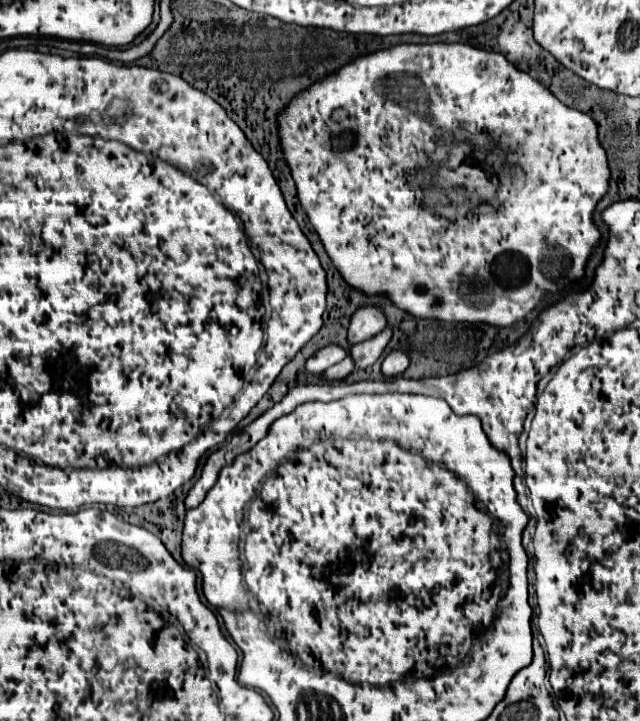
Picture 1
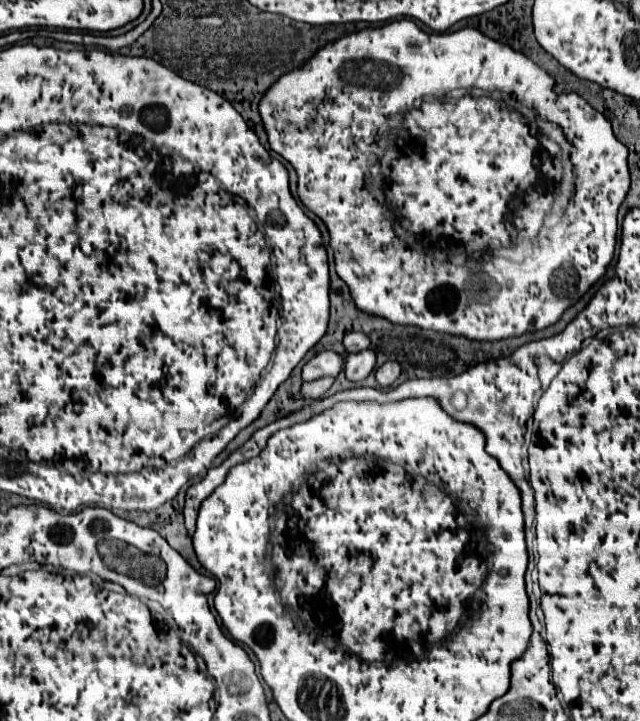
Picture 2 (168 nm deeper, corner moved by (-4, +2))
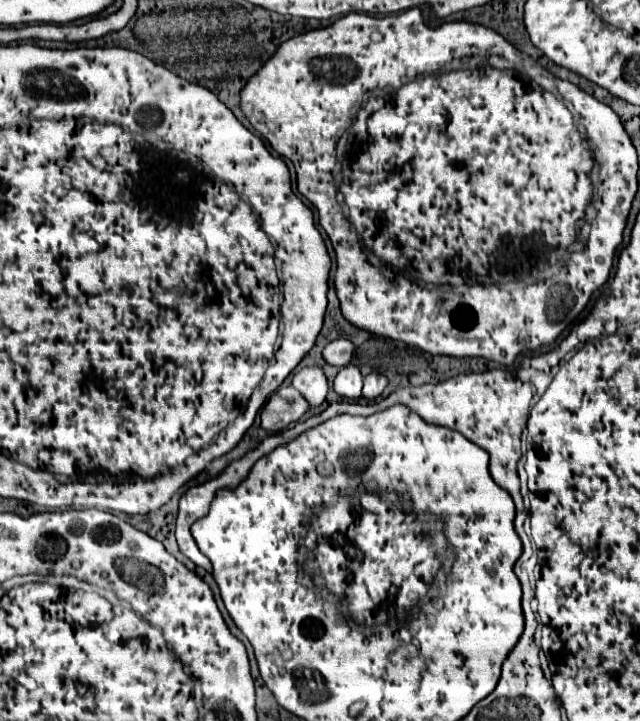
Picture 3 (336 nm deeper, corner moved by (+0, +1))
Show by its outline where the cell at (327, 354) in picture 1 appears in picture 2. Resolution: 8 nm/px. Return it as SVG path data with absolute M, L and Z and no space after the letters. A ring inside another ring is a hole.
M320 351L302 367L302 379L312 381L326 375L336 377L342 371L342 367L344 367L342 355L338 355L336 351Z

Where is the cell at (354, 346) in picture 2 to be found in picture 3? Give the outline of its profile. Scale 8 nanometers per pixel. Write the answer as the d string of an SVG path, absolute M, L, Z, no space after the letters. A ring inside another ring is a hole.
M338 338L334 342L330 342L324 350L322 350L322 358L326 364L330 366L336 366L336 368L342 368L342 366L348 366L350 360L352 360L352 354L354 354L354 346L344 340L344 338Z

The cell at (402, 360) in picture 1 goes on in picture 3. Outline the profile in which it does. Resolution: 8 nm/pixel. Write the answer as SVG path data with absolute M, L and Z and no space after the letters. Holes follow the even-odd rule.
M370 372L366 378L364 378L364 388L362 388L362 398L366 398L366 400L376 400L380 394L382 394L382 390L386 388L386 378L382 376L382 374L378 374L378 372Z

